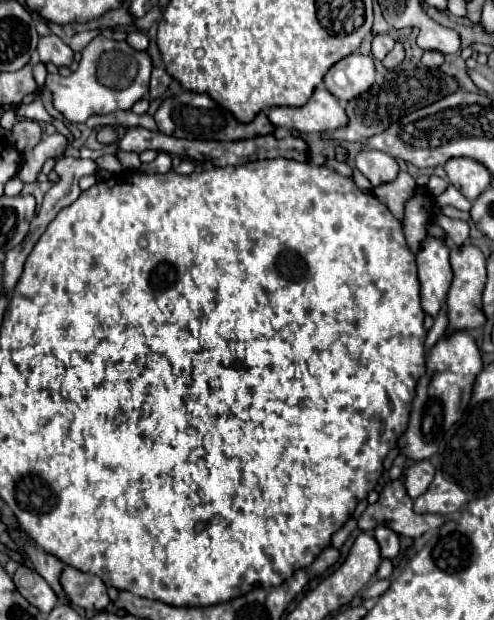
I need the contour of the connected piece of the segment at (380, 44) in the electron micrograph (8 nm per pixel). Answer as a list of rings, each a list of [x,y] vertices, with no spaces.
[[[376,35],[372,41],[372,53],[376,59],[384,59],[394,49],[394,41],[388,35]]]

